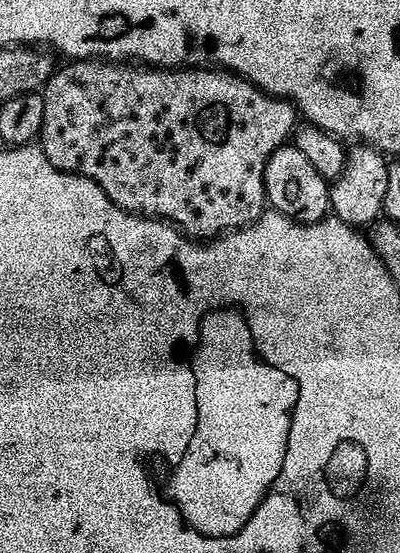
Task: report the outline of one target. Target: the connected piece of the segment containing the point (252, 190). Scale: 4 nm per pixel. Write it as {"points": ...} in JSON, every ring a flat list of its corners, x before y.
{"points":[[93,59,87,63,72,63,67,66,69,69,53,72,52,78,48,80,48,84,44,86,42,90,42,96,44,98,45,115,44,125,41,127,41,131,38,136,39,148,43,150,44,158,57,169,59,173,70,173,73,175,79,175,85,177,87,181,92,181,93,184,99,187,100,190,117,206,119,209,125,209,127,213,133,213,135,217,146,217,149,219,155,219,163,221,165,223,171,223,176,226,177,230,181,234,187,235,192,239,199,239,201,242,207,243,217,237,225,236,229,233,235,233,238,229,247,229,248,226,253,225,260,217,264,216,266,212,266,206,268,205,268,192,264,190,264,172,266,167,270,163,270,159,277,153,278,150,283,149,285,145,289,144,290,138,297,132,298,124,298,111,296,107,290,104,287,100,278,97,269,97,265,95,264,91,258,87,253,87,248,84,247,81,236,76,235,73,229,73,227,71,213,71,208,67,201,67,199,69,193,69,191,71,140,71,144,73,135,73,135,68,129,67,124,63,101,63,99,60]]}

